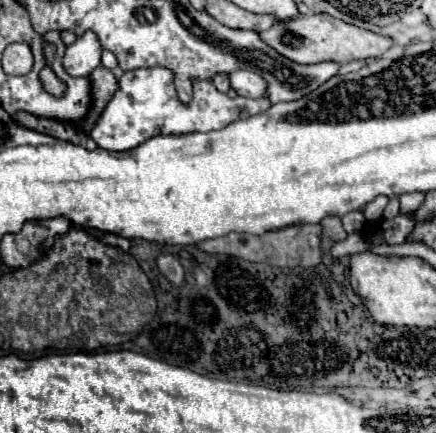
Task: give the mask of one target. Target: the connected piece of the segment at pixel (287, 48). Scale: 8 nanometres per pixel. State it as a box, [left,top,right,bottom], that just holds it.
[258,13,392,65]

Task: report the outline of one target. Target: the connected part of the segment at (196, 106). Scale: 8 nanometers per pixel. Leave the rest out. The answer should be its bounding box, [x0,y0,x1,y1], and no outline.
[90,67,270,151]

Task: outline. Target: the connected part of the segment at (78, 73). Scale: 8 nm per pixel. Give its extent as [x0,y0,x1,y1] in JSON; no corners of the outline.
[64,31,102,77]

